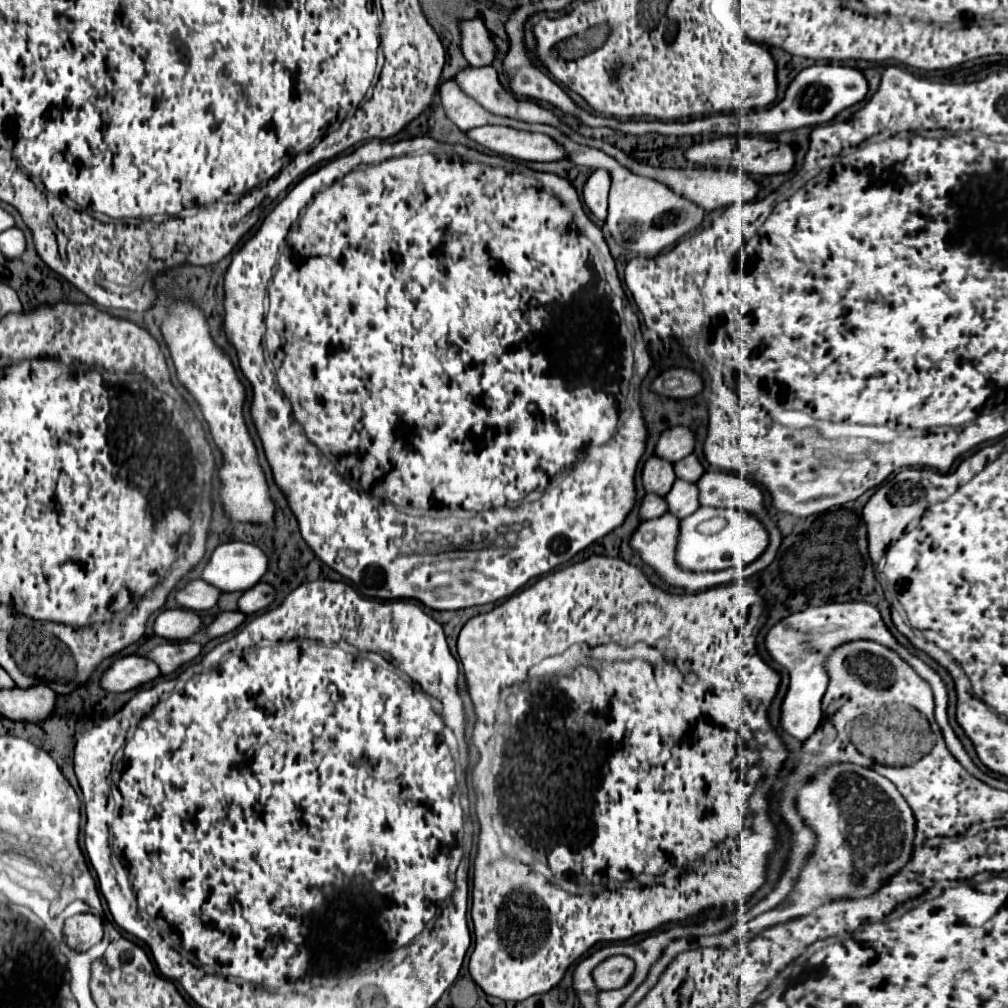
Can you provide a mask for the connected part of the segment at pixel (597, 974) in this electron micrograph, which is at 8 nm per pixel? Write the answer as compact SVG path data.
M611 956L593 970L593 978L601 990L617 990L631 980L633 972L635 972L635 962L631 958Z

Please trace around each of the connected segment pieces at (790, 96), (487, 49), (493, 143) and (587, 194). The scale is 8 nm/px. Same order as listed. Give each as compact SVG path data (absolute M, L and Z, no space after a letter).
M817 64L801 70L789 84L785 98L771 108L759 110L759 134L779 134L803 126L817 126L833 120L841 110L859 104L867 96L867 80L861 70L841 64Z
M467 20L459 24L461 28L461 50L471 66L489 66L495 60L497 46L485 28L483 20Z
M481 126L467 132L471 140L489 148L495 154L527 160L527 162L555 162L565 158L565 150L547 134L515 130L507 126Z
M597 170L591 174L583 188L583 200L591 214L599 220L607 218L607 196L611 188L611 174L607 170Z

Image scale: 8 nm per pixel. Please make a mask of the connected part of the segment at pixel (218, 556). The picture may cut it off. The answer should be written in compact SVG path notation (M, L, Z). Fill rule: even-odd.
M227 542L215 548L203 570L203 580L223 592L249 590L267 572L265 552L249 542Z

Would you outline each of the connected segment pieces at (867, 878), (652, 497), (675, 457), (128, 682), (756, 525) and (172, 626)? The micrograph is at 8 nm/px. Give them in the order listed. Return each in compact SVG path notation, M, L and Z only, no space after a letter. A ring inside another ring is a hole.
M833 764L831 768L819 772L819 774L813 776L813 780L799 792L799 812L801 812L801 816L807 820L807 824L811 826L811 830L817 834L817 840L819 840L819 842L817 842L817 848L815 848L815 852L811 854L807 866L803 868L803 872L801 872L801 876L799 876L799 882L797 882L797 886L795 886L795 892L793 892L781 906L773 908L773 910L785 910L785 916L783 916L785 922L795 920L795 918L801 918L801 916L807 916L807 914L811 914L815 908L819 908L819 906L823 906L823 904L827 904L827 902L847 900L847 898L867 898L867 896L877 894L879 888L885 886L887 880L893 878L893 876L911 860L911 856L913 856L913 838L915 838L915 818L913 818L913 812L911 812L909 804L905 802L905 798L899 794L899 790L897 790L885 776L877 774L877 772L871 770L871 768L863 768L863 766L857 766L857 764Z
M647 494L643 498L643 504L639 508L639 514L641 514L641 520L651 520L651 518L659 518L667 512L667 502L663 496L657 496L657 494Z
M675 426L661 434L655 454L665 460L679 462L681 458L689 456L693 448L695 448L695 432L689 430L687 426Z
M143 656L117 658L111 668L103 674L101 686L109 692L129 692L161 676L159 666Z
M701 506L695 514L681 520L681 534L677 544L679 566L695 572L745 568L755 562L769 546L769 532L751 514L739 508L705 508Z
M163 610L155 620L155 634L167 640L189 640L201 626L201 618L191 610Z

